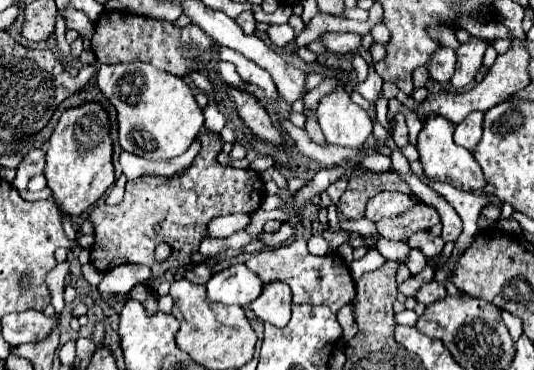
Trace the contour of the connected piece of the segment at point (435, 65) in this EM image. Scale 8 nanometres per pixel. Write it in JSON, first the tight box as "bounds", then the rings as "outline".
{"bounds":[428,47,456,83],"outline":[[[442,47],[438,49],[438,55],[434,55],[434,61],[430,61],[428,65],[428,71],[430,71],[430,77],[438,83],[450,83],[454,71],[456,71],[456,53],[454,49],[448,49],[448,47]]]}

